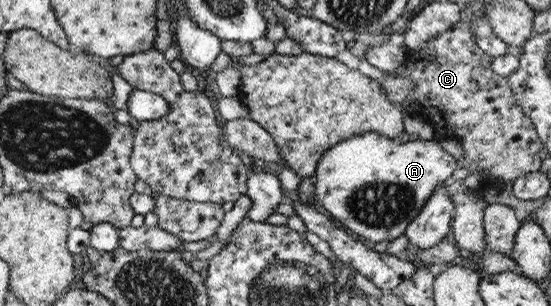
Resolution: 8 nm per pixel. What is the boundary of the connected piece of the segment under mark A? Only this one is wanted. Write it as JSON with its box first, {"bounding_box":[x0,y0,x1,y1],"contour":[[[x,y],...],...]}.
{"bounding_box":[312,131,457,244],"contour":[[[365,131],[335,143],[317,159],[312,177],[313,197],[319,210],[328,211],[335,221],[342,223],[348,231],[355,232],[360,239],[374,241],[375,244],[378,241],[391,242],[404,234],[407,223],[416,217],[432,190],[450,180],[457,163],[434,140],[399,143],[377,131]]]}

